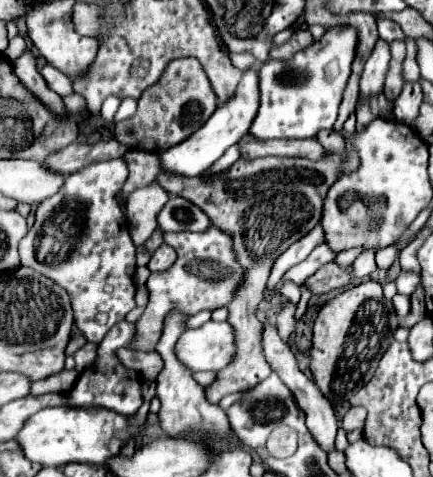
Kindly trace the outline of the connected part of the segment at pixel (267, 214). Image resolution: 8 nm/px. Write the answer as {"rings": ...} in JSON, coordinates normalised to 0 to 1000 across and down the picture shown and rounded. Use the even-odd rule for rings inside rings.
{"rings":[[[760,321],[737,342],[672,329],[547,333],[529,358],[492,367],[492,375],[427,375],[418,367],[363,371],[363,384],[381,392],[390,409],[413,409],[450,426],[478,447],[497,476],[538,501],[547,547],[566,560],[566,585],[557,585],[557,602],[547,602],[547,618],[538,635],[529,635],[529,677],[543,690],[547,740],[538,761],[506,778],[501,799],[478,811],[478,836],[487,845],[506,845],[529,824],[584,816],[621,790],[626,769],[603,740],[603,673],[589,665],[589,652],[607,631],[607,606],[635,543],[741,463],[746,417],[783,367],[788,325],[792,321]]]}

